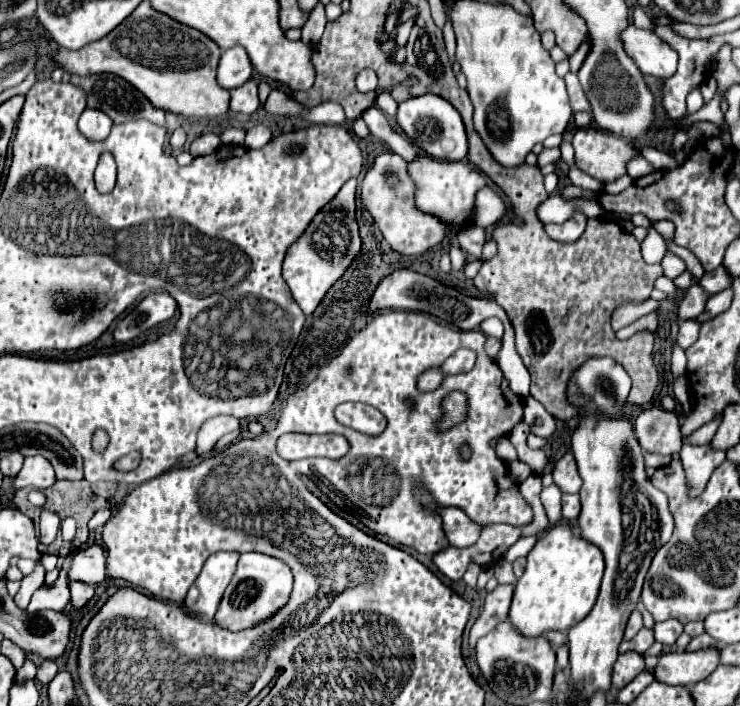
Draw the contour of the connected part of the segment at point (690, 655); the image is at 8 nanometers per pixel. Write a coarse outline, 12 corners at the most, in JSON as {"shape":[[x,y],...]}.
{"shape":[[719,650],[669,652],[653,668],[655,680],[691,686],[719,664]]}

